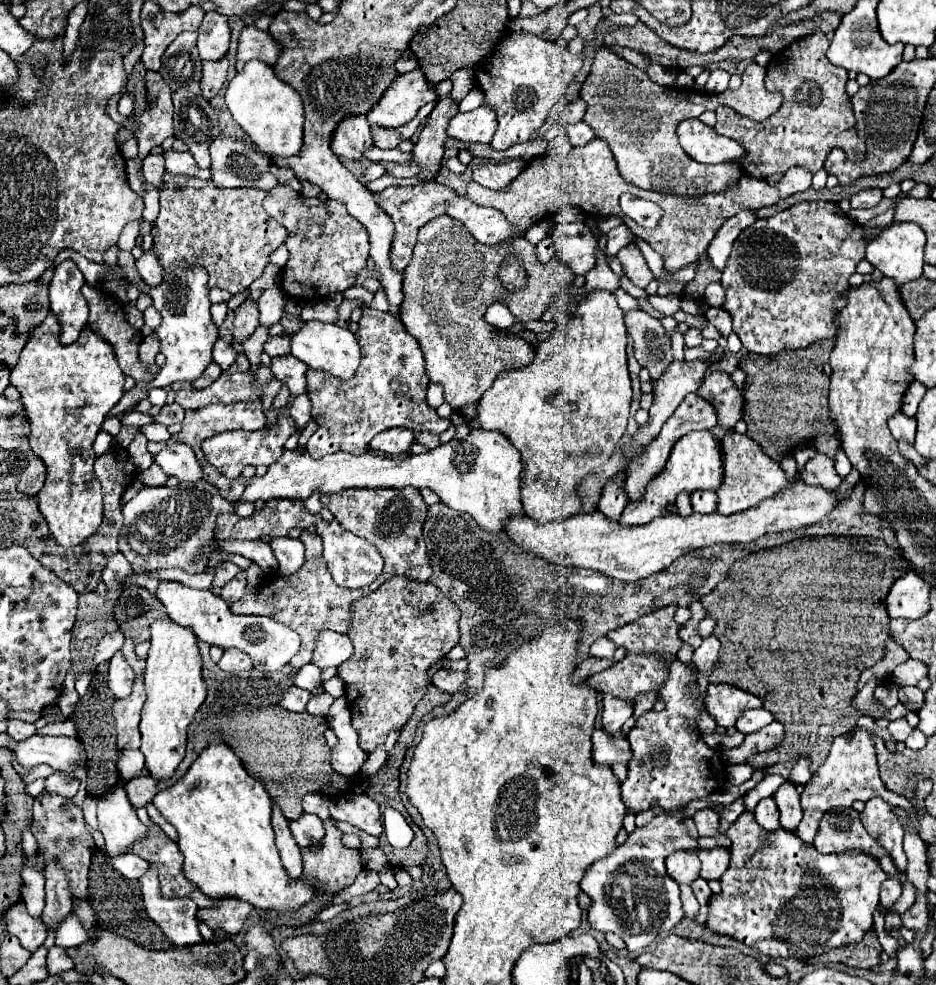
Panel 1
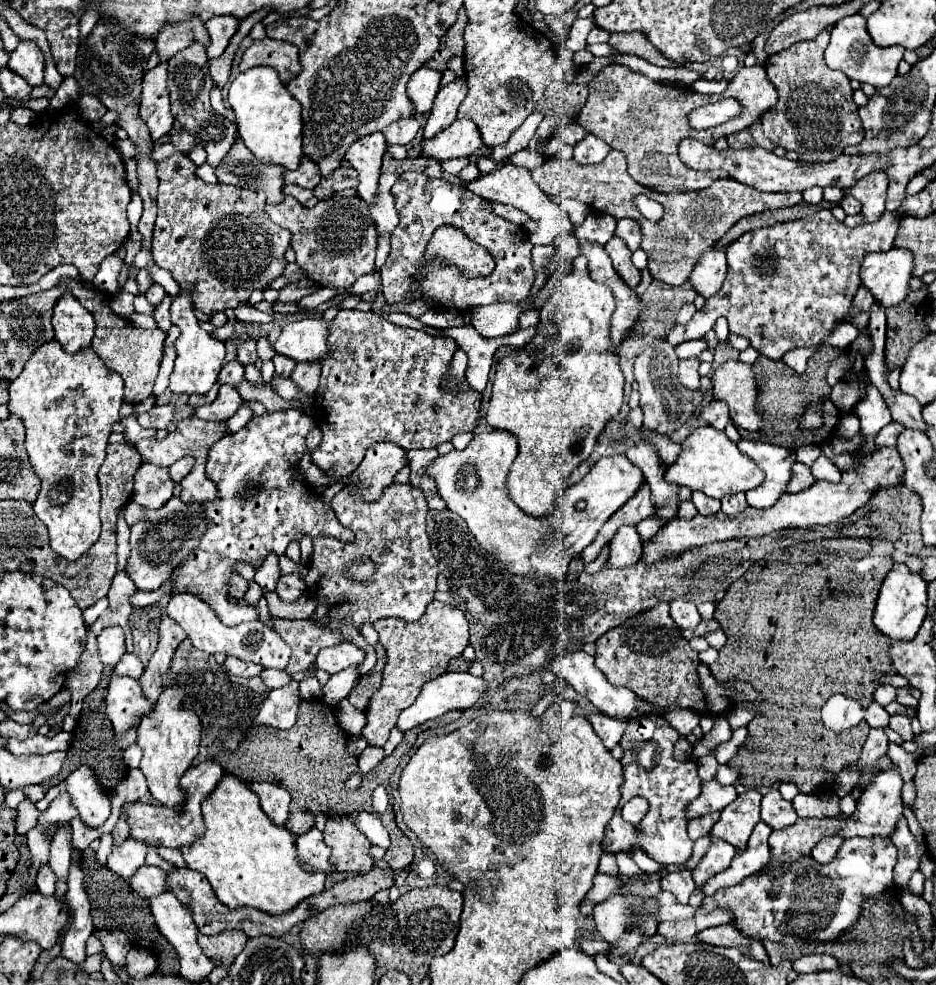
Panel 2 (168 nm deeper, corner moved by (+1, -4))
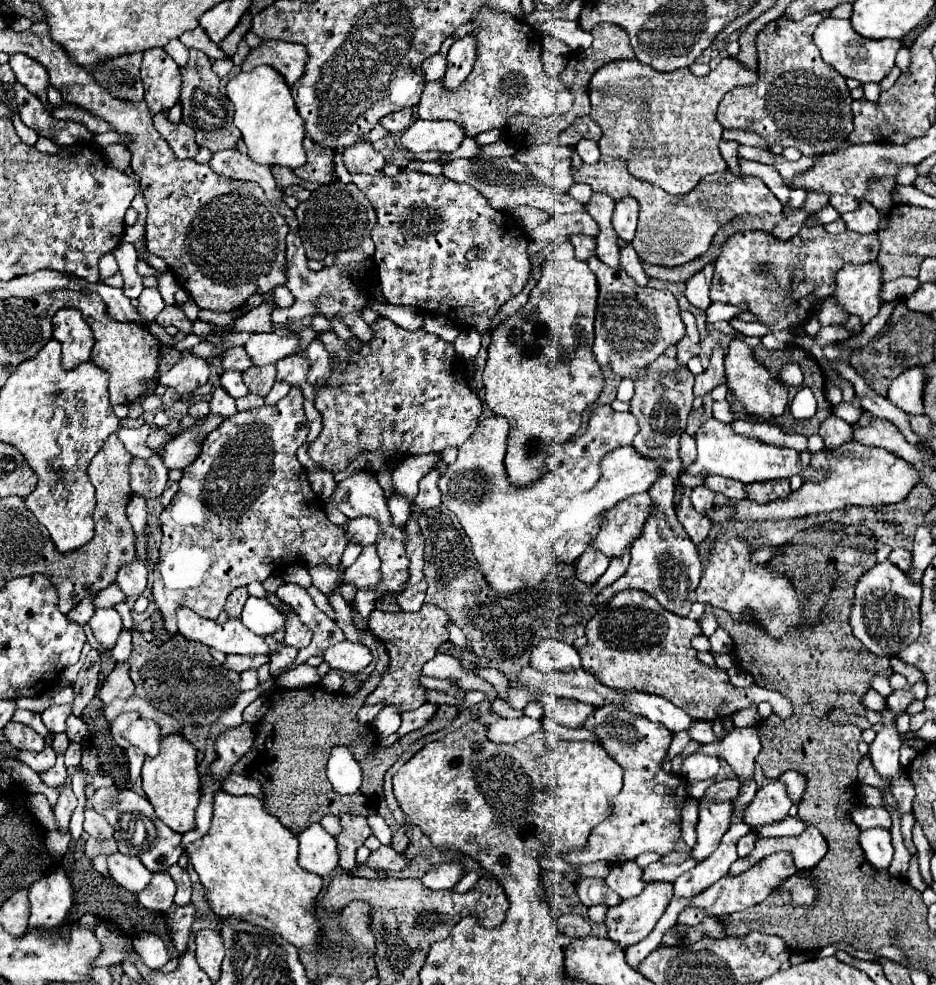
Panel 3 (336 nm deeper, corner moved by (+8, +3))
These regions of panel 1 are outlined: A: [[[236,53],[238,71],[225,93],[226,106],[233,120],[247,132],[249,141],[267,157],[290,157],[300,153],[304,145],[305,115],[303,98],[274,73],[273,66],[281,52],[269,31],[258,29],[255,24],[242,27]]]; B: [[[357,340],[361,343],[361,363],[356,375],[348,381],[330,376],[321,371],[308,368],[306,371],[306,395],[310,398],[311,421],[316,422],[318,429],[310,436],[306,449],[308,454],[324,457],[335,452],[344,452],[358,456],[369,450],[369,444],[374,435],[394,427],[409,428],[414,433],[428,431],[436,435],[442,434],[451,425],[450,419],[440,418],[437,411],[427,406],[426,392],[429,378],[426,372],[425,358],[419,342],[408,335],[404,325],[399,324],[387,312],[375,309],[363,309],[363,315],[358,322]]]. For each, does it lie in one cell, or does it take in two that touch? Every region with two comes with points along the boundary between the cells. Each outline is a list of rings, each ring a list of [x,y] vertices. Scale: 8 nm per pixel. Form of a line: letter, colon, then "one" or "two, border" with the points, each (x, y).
A: two, border (272, 67), (260, 59), (250, 59), (241, 68), (240, 72)
B: one

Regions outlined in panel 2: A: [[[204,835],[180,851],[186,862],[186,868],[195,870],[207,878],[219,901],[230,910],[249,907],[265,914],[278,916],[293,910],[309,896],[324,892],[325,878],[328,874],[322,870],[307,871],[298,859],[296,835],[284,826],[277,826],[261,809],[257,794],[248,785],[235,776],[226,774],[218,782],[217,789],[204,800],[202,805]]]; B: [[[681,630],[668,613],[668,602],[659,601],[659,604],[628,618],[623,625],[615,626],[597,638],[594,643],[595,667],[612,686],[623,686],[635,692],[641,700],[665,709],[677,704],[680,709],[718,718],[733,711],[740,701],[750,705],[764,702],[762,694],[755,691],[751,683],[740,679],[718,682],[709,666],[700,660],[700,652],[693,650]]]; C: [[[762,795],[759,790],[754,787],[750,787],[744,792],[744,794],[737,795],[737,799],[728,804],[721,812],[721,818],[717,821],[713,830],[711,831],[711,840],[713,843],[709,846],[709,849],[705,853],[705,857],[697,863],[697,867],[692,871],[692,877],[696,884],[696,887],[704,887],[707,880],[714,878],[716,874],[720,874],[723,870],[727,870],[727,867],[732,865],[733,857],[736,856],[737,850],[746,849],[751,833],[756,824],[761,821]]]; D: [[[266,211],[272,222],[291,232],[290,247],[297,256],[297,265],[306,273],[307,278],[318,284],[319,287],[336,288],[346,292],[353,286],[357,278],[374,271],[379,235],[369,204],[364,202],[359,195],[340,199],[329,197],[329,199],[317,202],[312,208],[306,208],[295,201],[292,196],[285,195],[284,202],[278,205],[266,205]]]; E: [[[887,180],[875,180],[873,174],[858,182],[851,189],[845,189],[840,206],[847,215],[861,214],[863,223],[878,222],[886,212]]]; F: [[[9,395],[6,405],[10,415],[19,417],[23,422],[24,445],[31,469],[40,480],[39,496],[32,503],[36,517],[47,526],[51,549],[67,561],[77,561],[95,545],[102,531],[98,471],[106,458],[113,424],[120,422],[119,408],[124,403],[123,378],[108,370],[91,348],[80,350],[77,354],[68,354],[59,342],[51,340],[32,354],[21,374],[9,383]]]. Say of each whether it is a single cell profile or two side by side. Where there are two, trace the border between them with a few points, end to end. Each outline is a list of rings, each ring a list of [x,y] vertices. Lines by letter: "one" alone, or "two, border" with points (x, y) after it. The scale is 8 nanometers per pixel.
A: one
B: one
C: two, border (711, 835), (721, 837), (735, 849)
D: one
E: two, border (844, 194), (850, 193), (861, 204), (860, 213)
F: one

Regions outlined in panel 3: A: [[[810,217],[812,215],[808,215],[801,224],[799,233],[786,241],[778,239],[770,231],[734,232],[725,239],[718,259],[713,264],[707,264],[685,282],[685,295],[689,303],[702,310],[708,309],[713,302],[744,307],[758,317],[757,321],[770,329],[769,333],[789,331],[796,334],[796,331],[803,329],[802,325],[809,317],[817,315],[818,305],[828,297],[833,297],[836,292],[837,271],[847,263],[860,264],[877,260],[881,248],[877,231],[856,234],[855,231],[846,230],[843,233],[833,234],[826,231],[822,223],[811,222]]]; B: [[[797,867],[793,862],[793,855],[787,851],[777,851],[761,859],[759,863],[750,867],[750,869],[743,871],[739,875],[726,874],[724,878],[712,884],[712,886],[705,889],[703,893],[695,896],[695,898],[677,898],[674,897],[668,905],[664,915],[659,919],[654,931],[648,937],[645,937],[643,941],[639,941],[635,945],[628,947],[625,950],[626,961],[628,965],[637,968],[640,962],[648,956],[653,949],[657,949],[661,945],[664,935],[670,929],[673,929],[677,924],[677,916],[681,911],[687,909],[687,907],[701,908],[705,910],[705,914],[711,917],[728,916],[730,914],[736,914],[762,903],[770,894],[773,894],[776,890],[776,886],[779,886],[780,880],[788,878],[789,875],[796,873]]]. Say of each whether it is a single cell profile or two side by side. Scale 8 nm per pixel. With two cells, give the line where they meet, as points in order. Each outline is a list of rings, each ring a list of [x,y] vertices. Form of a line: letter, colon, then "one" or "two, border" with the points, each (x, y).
A: two, border (713, 264), (714, 270), (708, 292), (713, 301)
B: one

